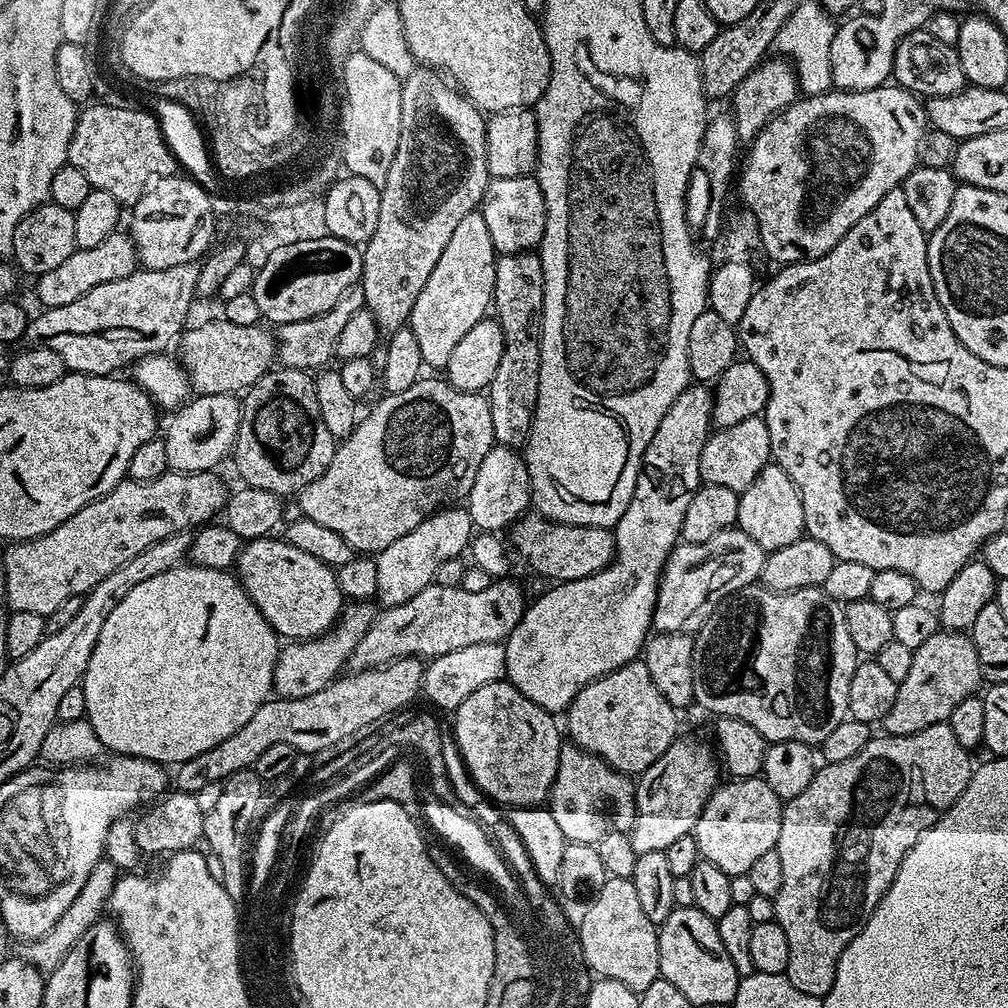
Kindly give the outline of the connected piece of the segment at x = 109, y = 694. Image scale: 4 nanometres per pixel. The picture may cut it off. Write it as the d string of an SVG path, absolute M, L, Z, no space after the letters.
M185 562L179 568L171 568L166 570L166 574L158 574L134 586L134 590L130 590L130 594L126 594L126 598L122 598L122 602L114 606L110 618L106 618L106 623L102 625L102 634L98 634L98 646L94 646L90 654L90 662L86 666L82 681L86 718L90 726L94 726L94 734L98 734L109 753L146 758L165 766L179 766L190 758L198 758L198 754L203 754L213 746L218 746L218 742L230 738L234 730L242 730L242 726L250 722L254 710L258 710L258 706L268 701L274 692L274 666L280 657L281 647L281 637L277 636L270 622L262 618L258 606L254 606L239 579L231 571L210 570L206 566Z

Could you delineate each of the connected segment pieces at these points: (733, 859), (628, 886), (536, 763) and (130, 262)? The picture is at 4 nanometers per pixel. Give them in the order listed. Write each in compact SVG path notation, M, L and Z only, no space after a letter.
M760 776L736 778L728 783L732 784L724 782L717 787L702 810L694 833L696 845L701 857L714 866L718 866L718 870L722 870L727 876L747 876L750 866L754 866L754 862L758 862L762 854L775 849L778 842L778 830L782 830L784 804L778 798L778 794L774 794L774 790L770 790L770 786Z
M609 875L607 882L595 889L593 896L596 897L589 902L584 917L578 921L586 964L597 977L622 982L622 986L630 986L630 990L637 994L644 992L650 982L661 979L657 925L652 924L642 911L631 879Z
M503 679L474 690L454 709L454 716L461 757L473 782L488 799L508 808L534 808L551 797L562 747L562 728L556 725L553 713L530 702L526 694Z
M117 230L110 234L110 238L106 238L106 242L98 242L98 246L89 248L77 248L70 254L70 258L66 258L66 262L61 262L54 270L46 270L46 274L42 274L35 281L36 296L44 308L70 306L70 302L94 290L94 286L126 278L136 271L138 271L138 261L131 235L127 231Z

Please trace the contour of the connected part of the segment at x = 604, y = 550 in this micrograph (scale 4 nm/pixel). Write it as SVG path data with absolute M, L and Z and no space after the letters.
M525 514L512 525L510 544L515 555L517 552L538 575L549 576L549 581L581 580L593 576L594 573L601 572L606 565L611 564L613 556L616 555L616 538L609 529L598 526L578 526L574 522L560 524L556 520L547 520L543 514L532 515Z

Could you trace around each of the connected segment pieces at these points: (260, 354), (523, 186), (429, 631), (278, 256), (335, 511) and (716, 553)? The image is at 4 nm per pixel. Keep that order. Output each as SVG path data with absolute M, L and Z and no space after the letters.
M217 318L191 328L179 337L178 360L187 373L191 391L197 396L243 393L258 383L277 359L275 335L260 324L234 326L234 322Z
M535 175L489 179L478 211L486 218L486 230L490 230L490 242L497 253L530 252L539 249L546 226L546 208Z
M496 578L486 590L477 590L474 594L470 590L462 590L454 586L438 586L432 583L426 590L418 590L410 602L394 604L383 609L384 613L373 619L370 630L362 634L358 646L348 659L347 667L352 670L378 668L402 660L405 656L417 658L431 658L450 654L450 650L462 650L462 646L478 646L479 644L498 644L508 639L509 634L518 626L524 616L526 599L524 592L512 581L512 578Z
M337 236L294 242L266 255L266 264L254 272L250 291L269 325L302 322L302 318L326 314L348 287L359 281L363 265L361 249Z
M421 378L398 392L381 395L372 413L365 420L363 417L345 440L337 443L330 466L298 493L306 518L318 522L318 526L326 526L326 530L334 530L357 553L378 554L390 542L398 542L402 534L410 534L418 522L433 512L467 497L482 458L496 444L494 422L490 422L487 395L463 392L450 386L447 379L439 379Z
M739 527L727 528L725 532L718 533L710 542L701 544L677 543L660 575L660 590L656 595L656 605L652 615L652 626L656 632L687 632L699 633L705 622L712 617L713 612L721 607L729 598L735 597L736 593L743 588L755 585L759 581L766 553L754 538L740 531Z

